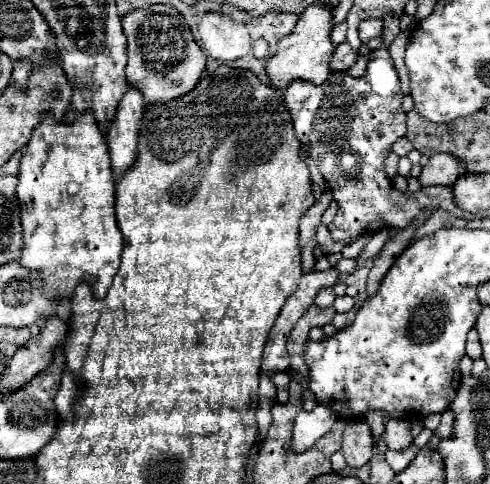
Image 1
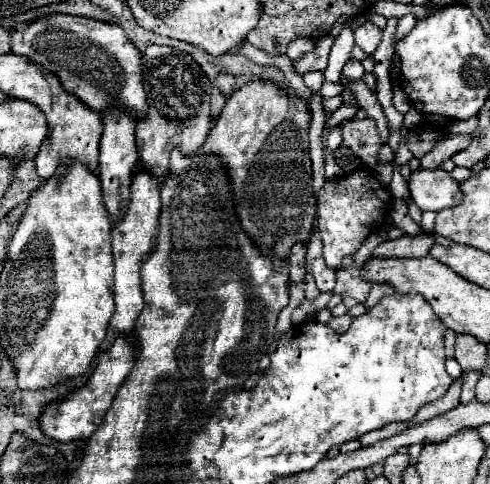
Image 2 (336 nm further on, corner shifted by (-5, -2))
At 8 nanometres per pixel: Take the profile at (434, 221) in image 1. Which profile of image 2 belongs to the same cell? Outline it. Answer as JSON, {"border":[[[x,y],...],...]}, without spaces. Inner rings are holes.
{"border":[[[373,283],[373,287],[371,287],[371,291],[369,291],[369,297],[367,297],[365,307],[373,307],[373,305],[377,305],[381,297],[391,295],[393,291],[395,291],[395,289],[393,289],[389,283]]]}

